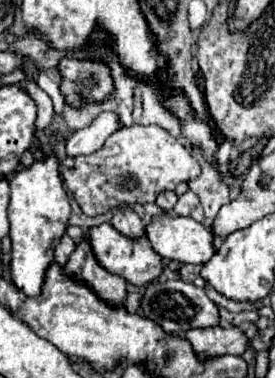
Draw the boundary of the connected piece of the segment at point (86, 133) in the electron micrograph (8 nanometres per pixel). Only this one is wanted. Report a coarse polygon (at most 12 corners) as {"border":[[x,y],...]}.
{"border":[[102,112],[88,128],[72,132],[66,156],[96,152],[122,124]]}

